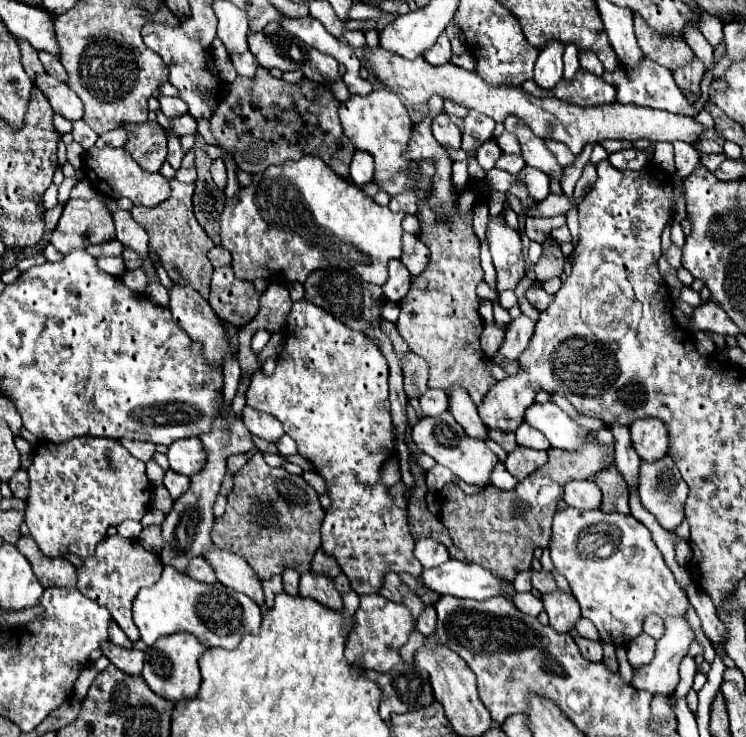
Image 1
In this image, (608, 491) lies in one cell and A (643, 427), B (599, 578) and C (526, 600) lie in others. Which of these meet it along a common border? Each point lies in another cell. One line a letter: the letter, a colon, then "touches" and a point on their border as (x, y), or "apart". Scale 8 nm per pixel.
A: apart
B: touches (613, 512)
C: apart

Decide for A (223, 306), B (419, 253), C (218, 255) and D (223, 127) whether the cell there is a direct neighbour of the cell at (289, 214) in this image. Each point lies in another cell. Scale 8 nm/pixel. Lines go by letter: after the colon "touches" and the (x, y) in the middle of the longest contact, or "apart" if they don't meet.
A: touches (239, 278)
B: touches (402, 246)
C: touches (229, 251)
D: touches (301, 158)

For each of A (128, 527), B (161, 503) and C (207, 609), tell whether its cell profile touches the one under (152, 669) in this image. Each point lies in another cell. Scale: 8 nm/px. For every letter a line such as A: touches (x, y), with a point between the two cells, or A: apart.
A: apart
B: apart
C: touches (179, 632)

